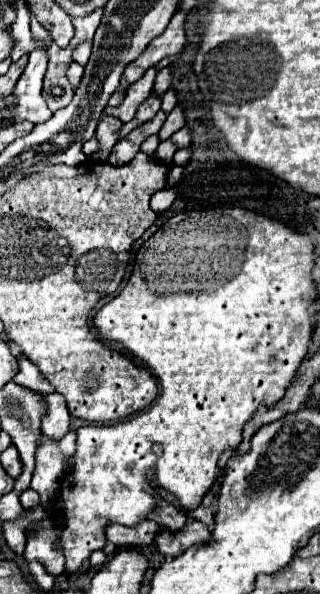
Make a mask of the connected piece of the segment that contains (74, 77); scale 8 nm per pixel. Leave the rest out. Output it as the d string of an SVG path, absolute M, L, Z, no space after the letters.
M72 62L69 66L69 69L67 70L66 75L72 85L78 86L81 82L81 79L83 78L83 73L84 67L76 62Z

